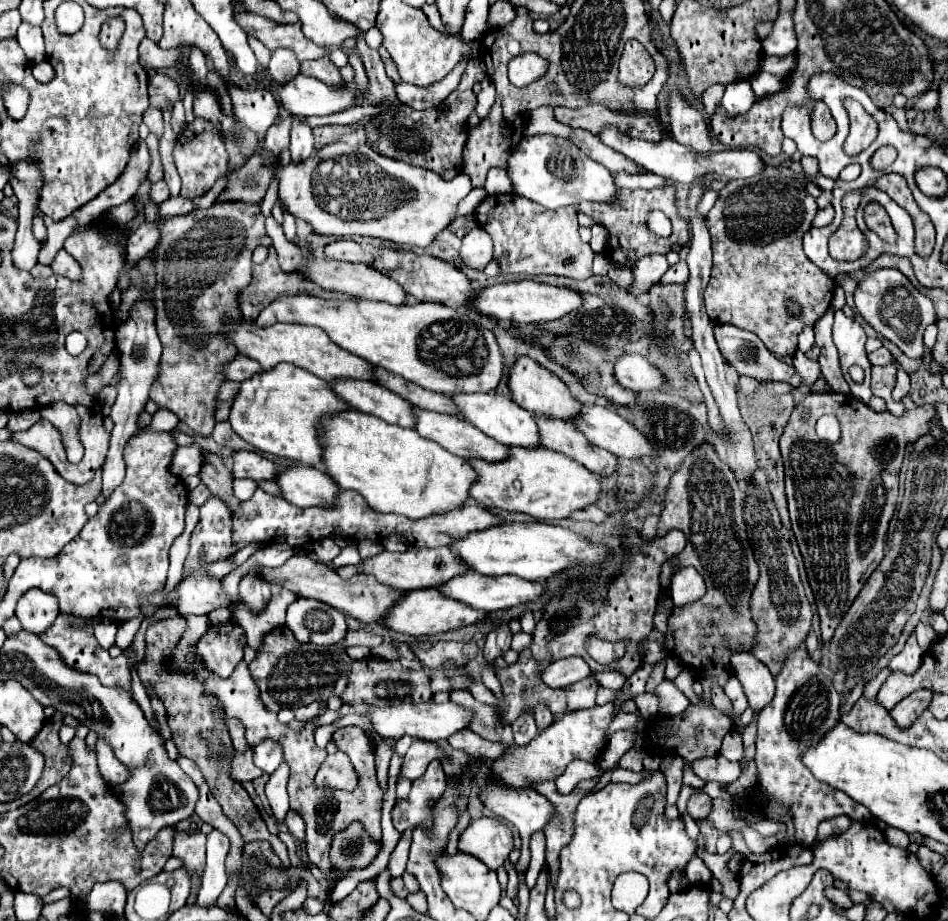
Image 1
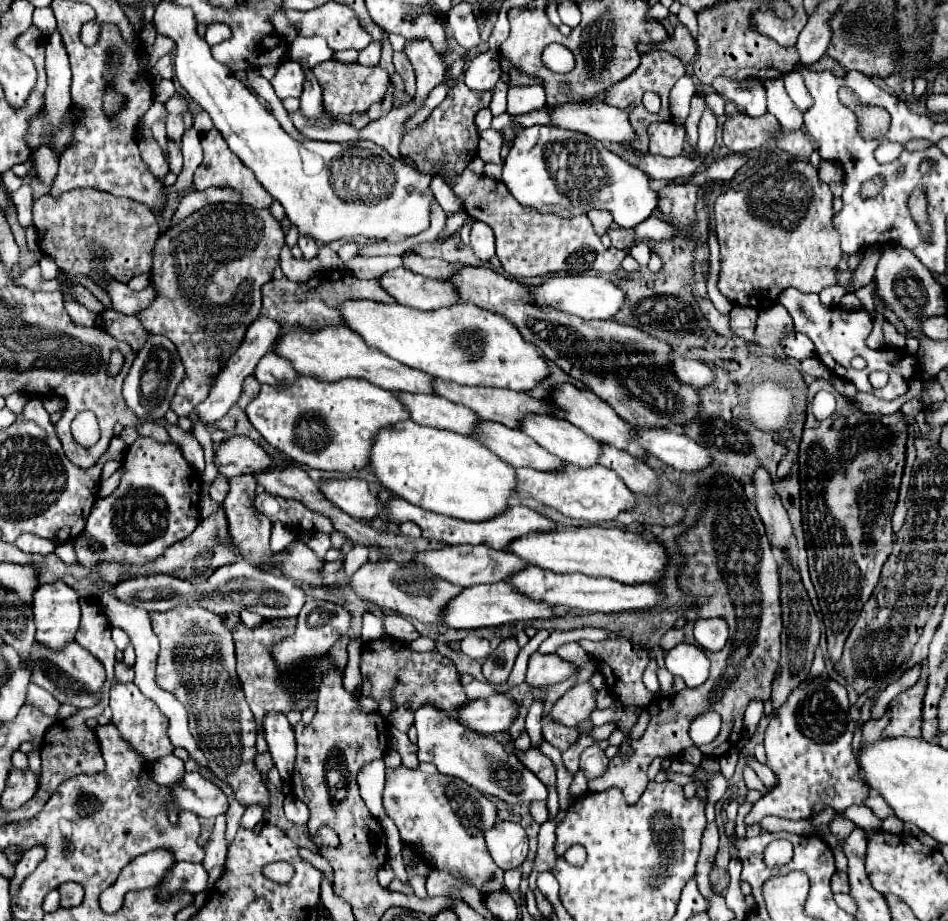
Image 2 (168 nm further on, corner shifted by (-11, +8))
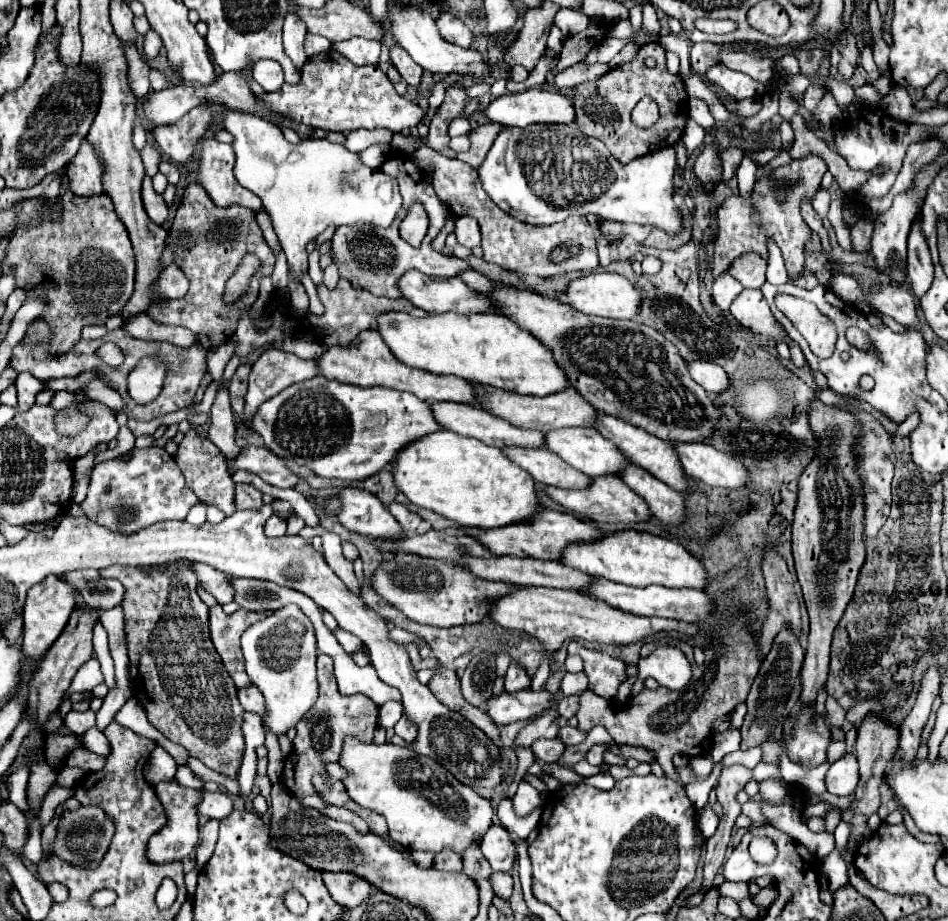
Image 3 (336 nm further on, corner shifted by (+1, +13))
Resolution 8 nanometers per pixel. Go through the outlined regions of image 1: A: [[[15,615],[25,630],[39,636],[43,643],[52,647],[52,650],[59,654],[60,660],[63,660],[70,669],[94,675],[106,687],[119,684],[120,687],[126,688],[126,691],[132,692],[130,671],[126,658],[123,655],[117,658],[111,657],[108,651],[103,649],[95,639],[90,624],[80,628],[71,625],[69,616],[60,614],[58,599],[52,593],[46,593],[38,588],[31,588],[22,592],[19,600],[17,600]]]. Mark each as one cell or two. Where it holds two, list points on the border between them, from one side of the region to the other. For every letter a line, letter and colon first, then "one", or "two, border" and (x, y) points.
A: two, border (59, 613), (49, 626), (37, 635)

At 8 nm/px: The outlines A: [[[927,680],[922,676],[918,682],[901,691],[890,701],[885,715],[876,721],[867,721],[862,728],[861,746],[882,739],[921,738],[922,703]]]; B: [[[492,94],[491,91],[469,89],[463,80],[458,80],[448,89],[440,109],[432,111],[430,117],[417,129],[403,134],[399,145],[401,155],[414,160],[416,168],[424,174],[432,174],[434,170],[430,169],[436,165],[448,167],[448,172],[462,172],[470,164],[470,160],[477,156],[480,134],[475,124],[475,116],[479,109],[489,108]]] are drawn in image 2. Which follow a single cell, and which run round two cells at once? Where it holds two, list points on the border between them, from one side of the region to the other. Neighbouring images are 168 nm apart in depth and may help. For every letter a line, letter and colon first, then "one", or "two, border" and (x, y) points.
A: two, border (888, 708), (890, 711), (889, 720), (881, 731), (881, 737)
B: one

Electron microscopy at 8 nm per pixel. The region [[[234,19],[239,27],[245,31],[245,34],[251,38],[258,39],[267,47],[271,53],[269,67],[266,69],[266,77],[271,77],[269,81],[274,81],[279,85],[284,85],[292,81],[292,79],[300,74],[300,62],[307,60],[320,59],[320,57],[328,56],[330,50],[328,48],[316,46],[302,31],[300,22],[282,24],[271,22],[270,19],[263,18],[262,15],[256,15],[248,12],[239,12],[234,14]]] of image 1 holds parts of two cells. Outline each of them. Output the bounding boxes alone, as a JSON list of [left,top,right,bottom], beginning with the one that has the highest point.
[[234,12,330,62],[266,48,300,85]]

